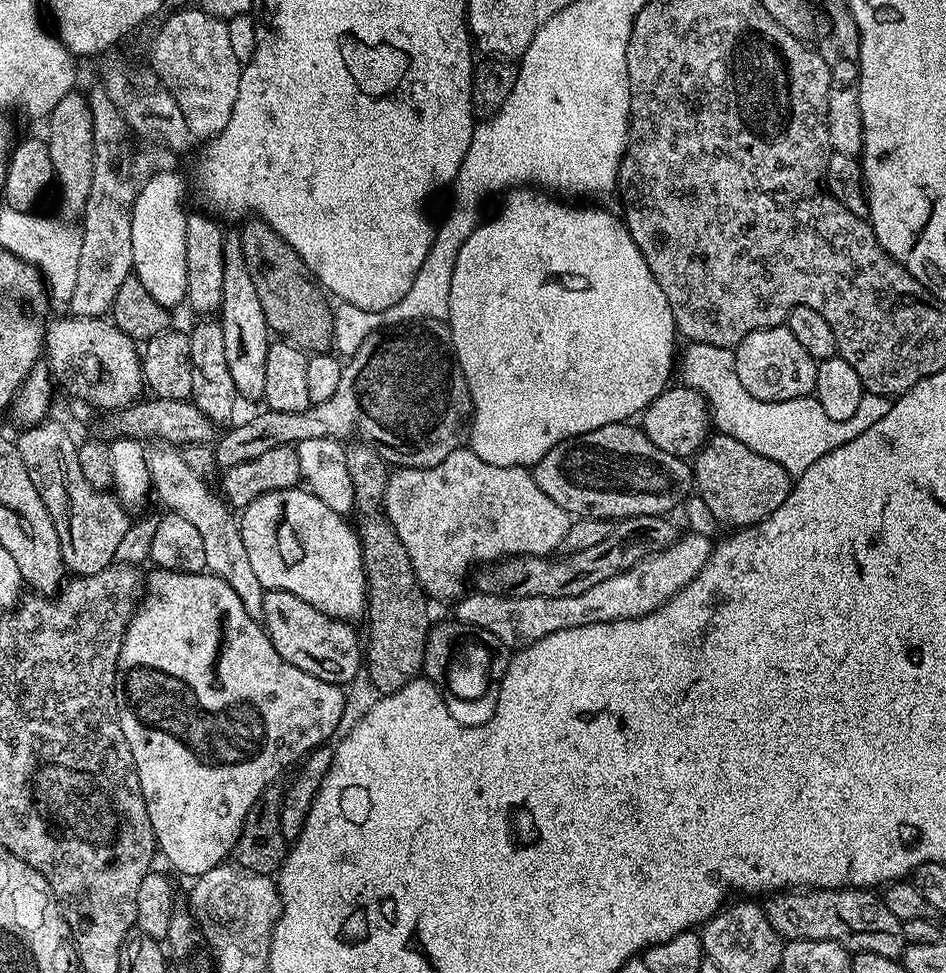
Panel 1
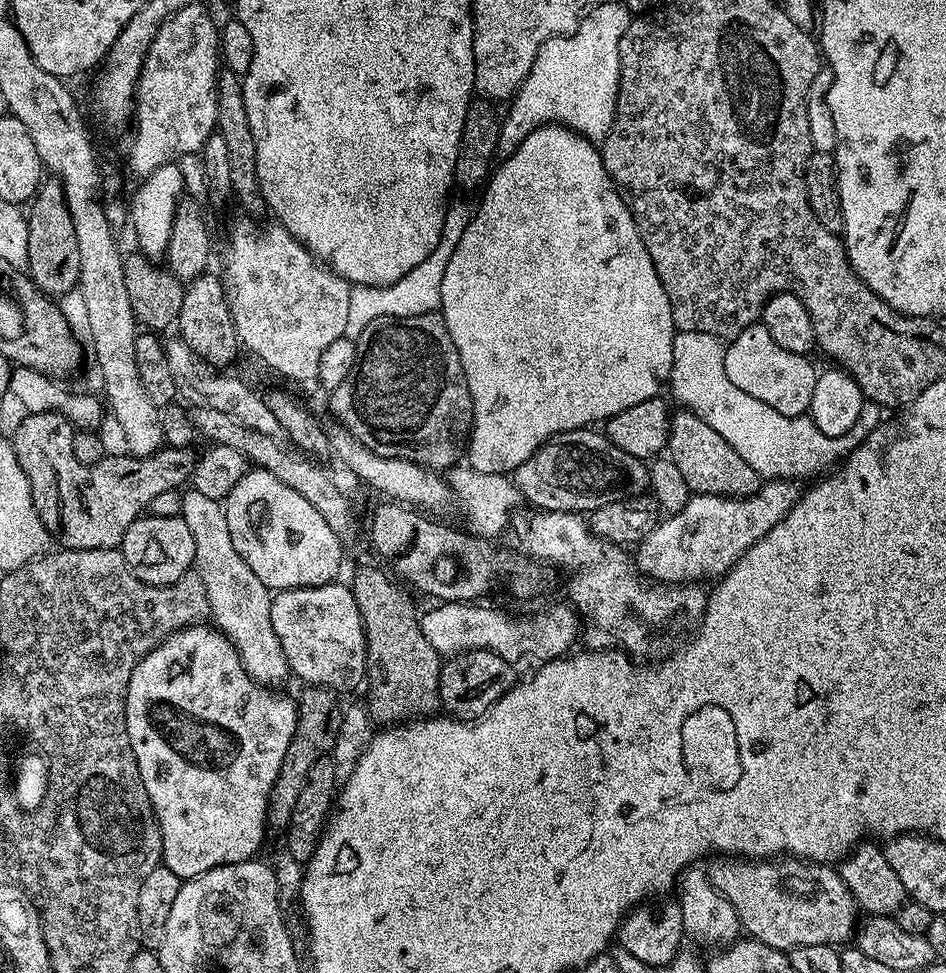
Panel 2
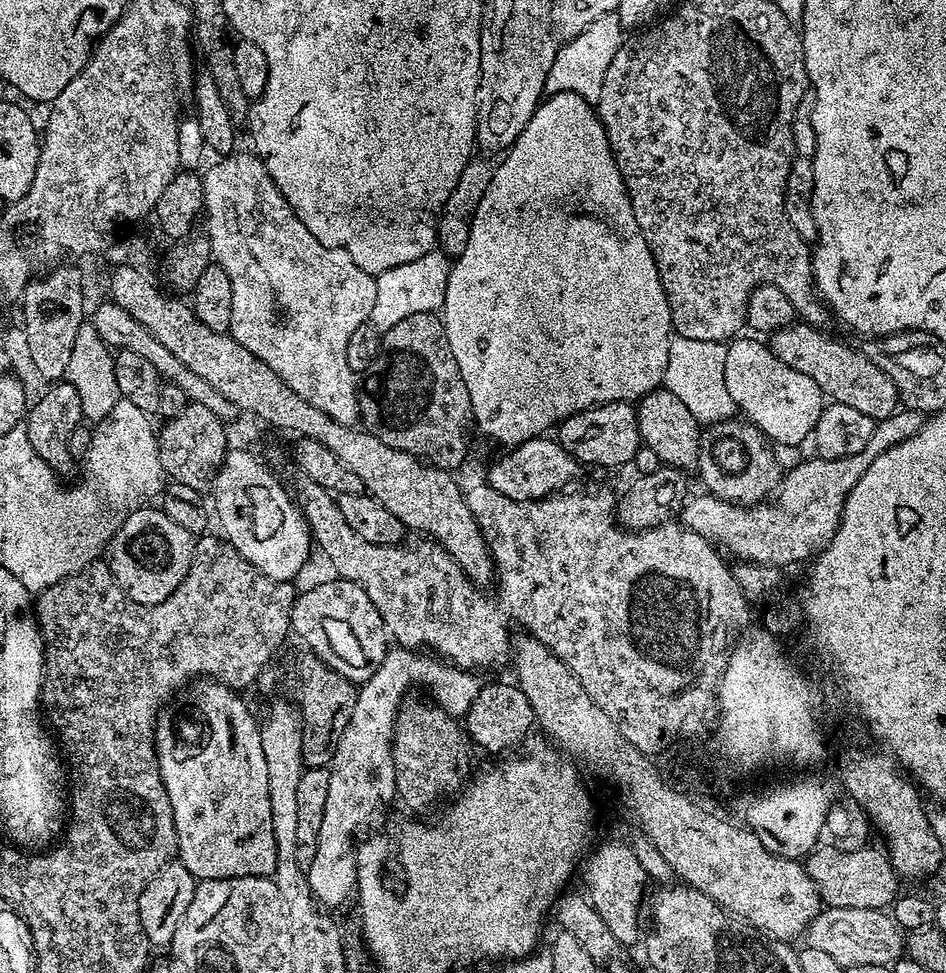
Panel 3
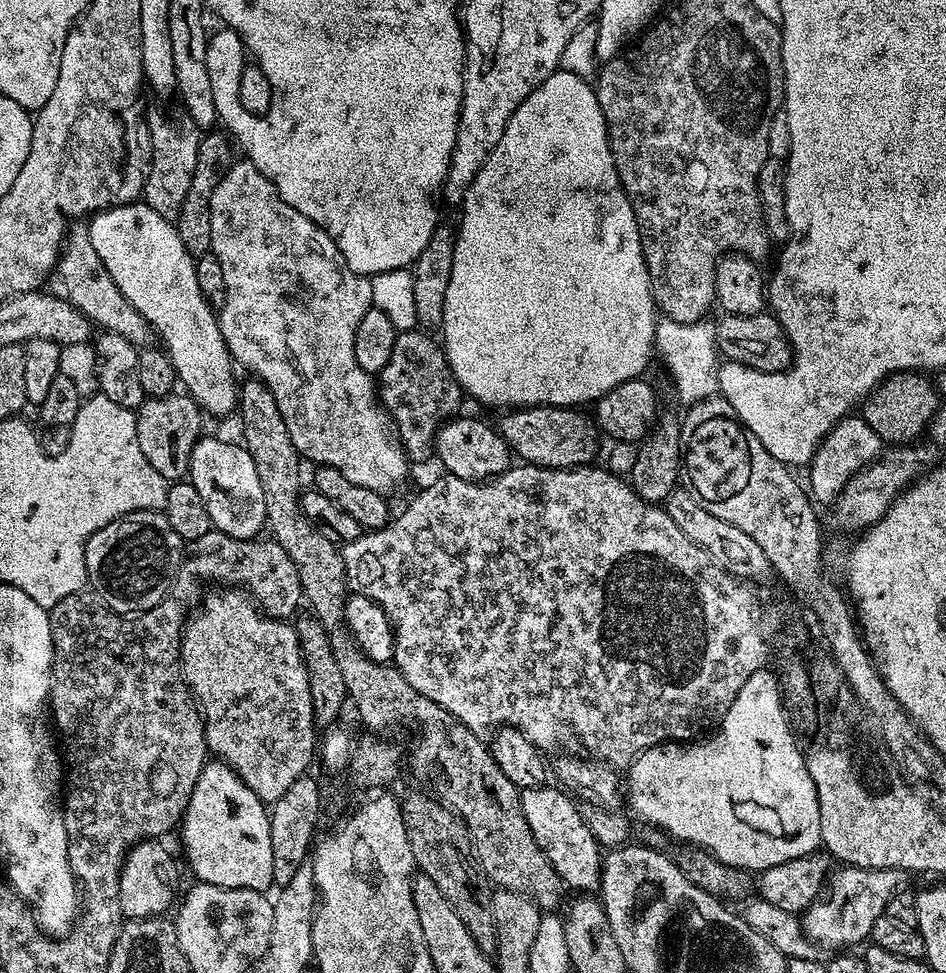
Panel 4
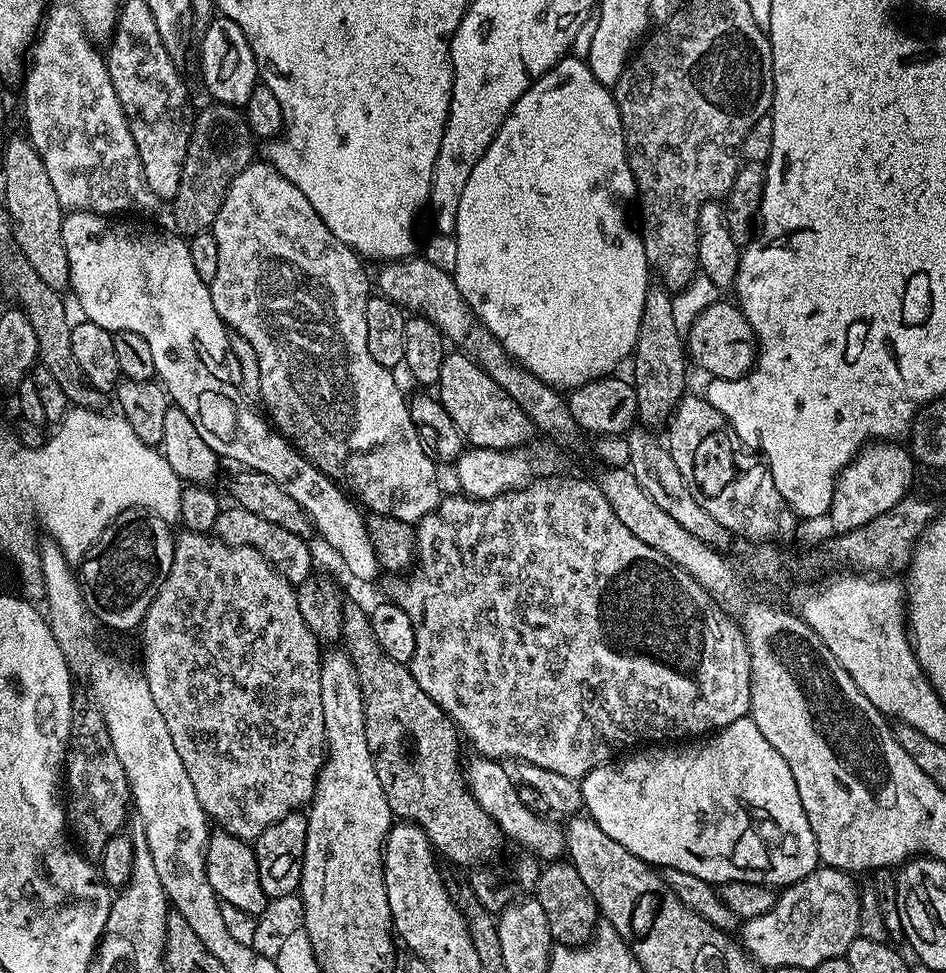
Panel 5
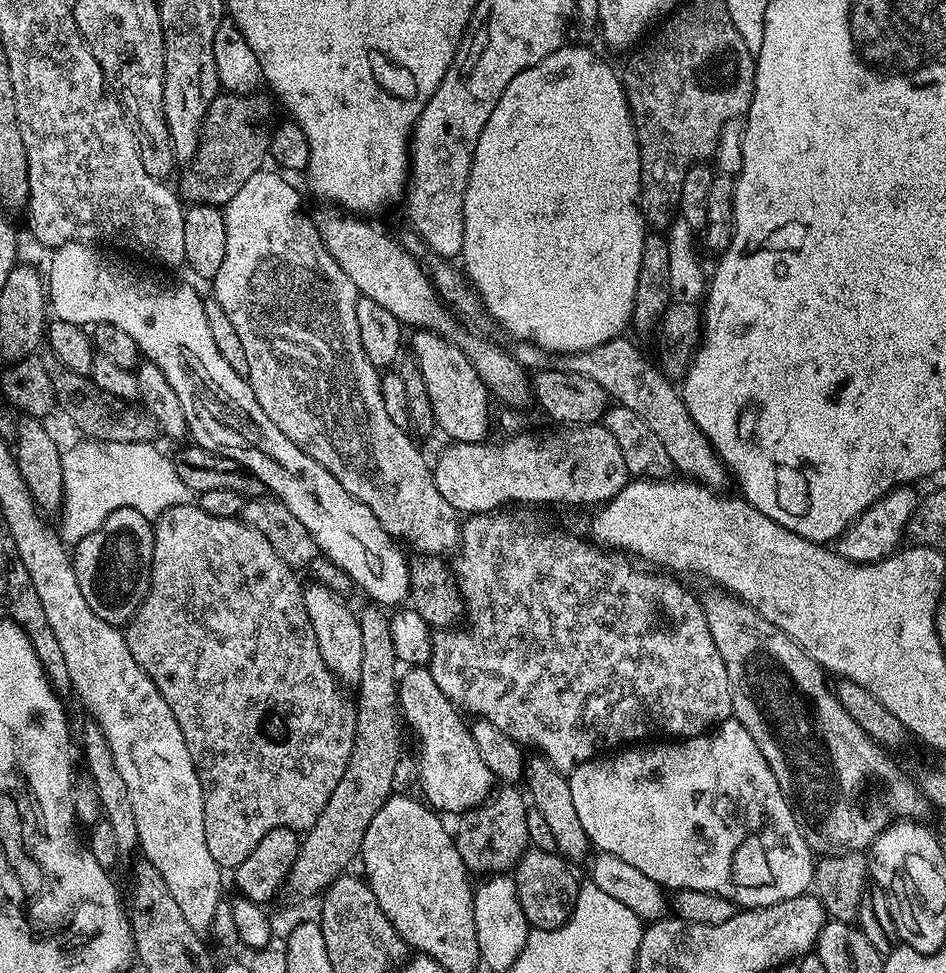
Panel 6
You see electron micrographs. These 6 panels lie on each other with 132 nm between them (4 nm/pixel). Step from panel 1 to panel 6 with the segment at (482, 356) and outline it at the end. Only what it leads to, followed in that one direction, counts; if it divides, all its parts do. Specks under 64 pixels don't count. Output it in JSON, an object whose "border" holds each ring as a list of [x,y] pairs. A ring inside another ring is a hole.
{"border":[[[561,46],[554,54],[542,58],[542,62],[538,62],[534,67],[528,68],[522,74],[515,76],[510,82],[510,86],[506,86],[502,98],[498,98],[498,106],[494,106],[494,110],[490,114],[486,126],[482,126],[482,134],[478,138],[478,146],[472,155],[472,169],[468,175],[468,185],[466,186],[466,194],[464,195],[464,237],[462,238],[460,256],[462,257],[462,261],[464,260],[462,268],[466,273],[466,279],[476,289],[476,295],[480,297],[483,311],[487,315],[489,312],[512,335],[512,338],[516,340],[528,340],[531,344],[542,346],[547,352],[581,352],[582,350],[590,350],[607,340],[617,339],[623,333],[620,331],[624,327],[627,329],[632,319],[634,289],[638,287],[638,266],[642,266],[642,242],[646,235],[646,227],[644,228],[644,216],[640,213],[640,196],[642,197],[640,147],[636,145],[636,132],[632,129],[632,115],[628,113],[628,100],[624,96],[624,85],[617,73],[615,76],[588,48],[576,48],[571,52],[568,46]]]}

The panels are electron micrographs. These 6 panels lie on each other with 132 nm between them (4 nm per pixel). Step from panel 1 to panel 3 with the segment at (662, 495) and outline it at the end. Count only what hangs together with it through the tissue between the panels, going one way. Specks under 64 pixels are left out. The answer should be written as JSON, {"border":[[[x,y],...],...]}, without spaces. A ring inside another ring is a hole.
{"border":[[[537,438],[509,447],[501,460],[488,468],[486,483],[506,498],[515,500],[540,500],[543,496],[557,495],[569,487],[568,484],[579,472],[581,465],[552,438]]]}

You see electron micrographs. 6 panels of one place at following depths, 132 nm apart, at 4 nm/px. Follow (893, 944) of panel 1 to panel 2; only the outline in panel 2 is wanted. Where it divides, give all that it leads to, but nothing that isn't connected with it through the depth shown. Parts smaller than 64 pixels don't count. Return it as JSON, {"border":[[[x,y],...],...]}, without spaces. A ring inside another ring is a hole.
{"border":[[[803,858],[713,860],[706,868],[708,878],[714,890],[734,906],[741,929],[751,939],[771,948],[791,950],[819,944],[844,946],[857,935],[856,899],[832,864],[813,864]]]}

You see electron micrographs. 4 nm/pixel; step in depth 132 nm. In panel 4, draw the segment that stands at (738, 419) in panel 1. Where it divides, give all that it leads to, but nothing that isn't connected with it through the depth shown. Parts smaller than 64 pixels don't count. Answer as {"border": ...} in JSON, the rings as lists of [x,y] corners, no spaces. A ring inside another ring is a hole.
{"border":[[[661,317],[656,324],[655,338],[656,350],[660,359],[664,359],[664,364],[672,376],[674,388],[679,398],[686,406],[696,404],[698,401],[706,400],[712,395],[719,393],[718,368],[720,365],[719,349],[716,347],[716,324],[711,319],[705,318],[698,323],[674,322],[668,317]]]}

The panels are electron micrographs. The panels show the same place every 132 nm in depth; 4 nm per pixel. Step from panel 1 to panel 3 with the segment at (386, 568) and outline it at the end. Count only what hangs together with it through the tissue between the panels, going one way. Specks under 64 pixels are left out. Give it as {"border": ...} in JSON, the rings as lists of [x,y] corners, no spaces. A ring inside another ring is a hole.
{"border":[[[410,700],[401,703],[392,728],[396,794],[399,803],[404,803],[410,811],[424,812],[439,796],[451,797],[461,791],[460,755],[464,752],[466,736],[461,725],[439,704]]]}

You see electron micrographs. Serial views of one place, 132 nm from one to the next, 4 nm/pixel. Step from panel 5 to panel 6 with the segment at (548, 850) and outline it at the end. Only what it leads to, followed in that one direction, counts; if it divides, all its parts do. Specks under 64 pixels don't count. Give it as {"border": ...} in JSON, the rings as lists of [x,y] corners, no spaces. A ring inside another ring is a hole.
{"border":[[[412,666],[405,672],[408,673],[399,677],[396,699],[403,723],[412,727],[420,743],[420,753],[416,756],[416,776],[424,791],[423,799],[440,814],[463,814],[469,808],[477,808],[492,795],[494,777],[474,746],[465,717],[450,702],[450,698],[438,690],[438,682],[434,682],[427,667]]]}

